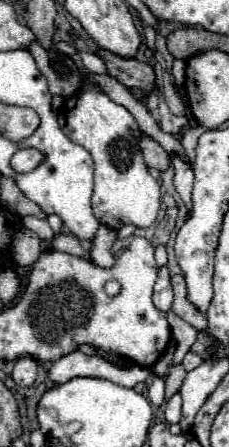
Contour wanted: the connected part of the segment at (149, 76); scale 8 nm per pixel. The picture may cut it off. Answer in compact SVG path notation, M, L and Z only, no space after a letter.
M98 51L98 55L106 61L108 75L118 79L122 85L130 89L140 89L150 95L156 89L156 75L152 65L140 63L136 59L120 59L110 51Z

